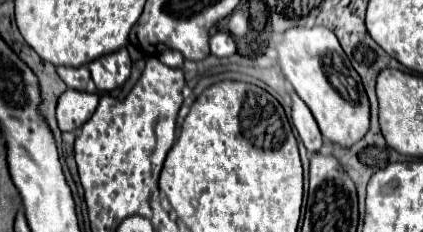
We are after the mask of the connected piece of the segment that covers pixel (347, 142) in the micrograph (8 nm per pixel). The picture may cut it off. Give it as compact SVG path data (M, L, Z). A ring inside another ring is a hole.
M293 27L277 43L277 51L279 51L279 63L281 63L283 75L293 85L297 95L311 109L323 137L331 139L339 147L351 147L353 143L357 143L361 139L361 135L365 135L369 131L369 99L367 95L361 95L361 91L358 91L359 105L353 105L353 103L345 101L339 95L339 91L335 89L335 85L329 81L329 77L325 75L325 57L327 57L327 53L343 55L343 49L341 49L337 37L335 37L335 33L329 31L327 27L311 27L311 29Z

